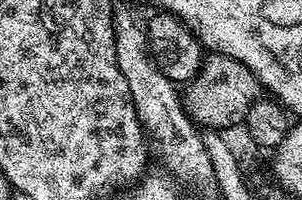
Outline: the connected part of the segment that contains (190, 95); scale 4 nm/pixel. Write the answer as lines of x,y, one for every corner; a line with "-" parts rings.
208,54
203,57
203,64
192,80
182,88
184,109
193,124
201,129
227,130
235,124
243,125
248,119
248,112
257,100
262,85
253,72
242,62
229,56

